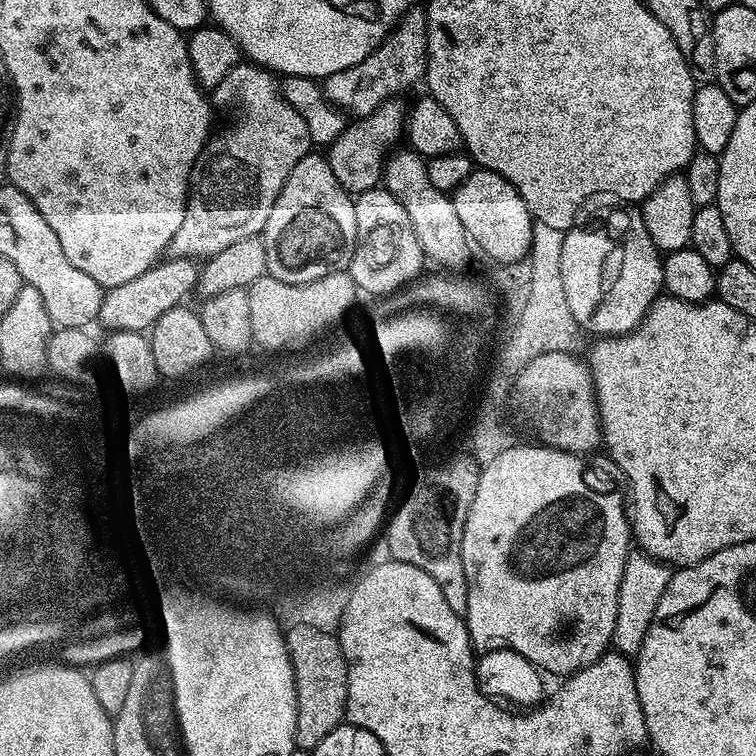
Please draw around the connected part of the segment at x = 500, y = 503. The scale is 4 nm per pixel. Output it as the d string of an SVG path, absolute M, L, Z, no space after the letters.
M536 442L531 443L521 443L506 450L492 464L484 466L480 473L478 490L468 511L466 530L462 538L462 558L465 565L470 566L466 623L473 645L477 649L484 650L499 642L522 654L530 663L535 664L541 673L553 672L554 675L561 676L560 678L567 678L573 672L598 662L598 658L602 658L605 652L612 648L614 624L618 622L618 590L622 586L622 570L626 570L626 558L634 540L634 533L630 527L629 513L624 513L624 504L617 493L600 494L586 486L586 464L581 457L574 452L563 452Z

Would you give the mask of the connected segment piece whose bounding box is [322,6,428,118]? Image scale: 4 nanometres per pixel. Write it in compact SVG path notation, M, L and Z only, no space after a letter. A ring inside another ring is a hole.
M413 6L400 17L395 28L358 66L338 70L338 74L323 77L324 97L341 112L352 118L369 116L382 102L399 97L425 79L428 70L428 13Z

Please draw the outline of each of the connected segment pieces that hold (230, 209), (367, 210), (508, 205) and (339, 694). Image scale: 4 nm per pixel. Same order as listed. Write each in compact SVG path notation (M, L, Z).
M251 62L238 63L234 66L234 70L230 70L230 74L226 74L226 78L222 78L222 82L218 82L215 91L220 95L222 103L233 104L240 111L240 117L236 120L236 128L230 129L225 136L213 135L204 145L200 159L196 161L196 166L192 170L192 182L188 186L186 218L182 218L182 226L178 230L178 234L174 234L174 238L168 247L168 252L173 257L209 258L219 254L226 246L231 246L234 242L251 236L259 237L266 226L266 218L270 218L270 210L274 210L274 202L278 202L278 194L282 194L282 186L286 186L286 178L290 178L290 170L294 170L294 166L298 166L298 162L302 162L302 158L309 155L310 149L313 147L310 130L306 130L306 122L302 122L298 110L294 110L294 106L290 106L290 102L286 102L281 81L267 68L262 68L260 65Z
M383 186L359 193L355 202L354 218L358 218L358 238L348 272L356 286L379 297L407 288L425 271L426 257L424 247L418 242L418 234L414 234L410 214L406 214L406 206L402 206L402 202L398 202L398 198Z
M473 170L466 182L455 189L452 201L454 210L458 210L458 218L462 218L462 226L468 232L468 239L492 262L519 265L529 255L533 246L534 217L526 202L522 202L518 190L514 190L502 174Z
M294 625L287 629L286 643L296 683L296 746L300 750L311 750L318 746L318 742L322 742L322 738L326 738L326 734L330 734L330 730L345 723L348 710L348 663L339 639L333 633L318 630L315 626Z

